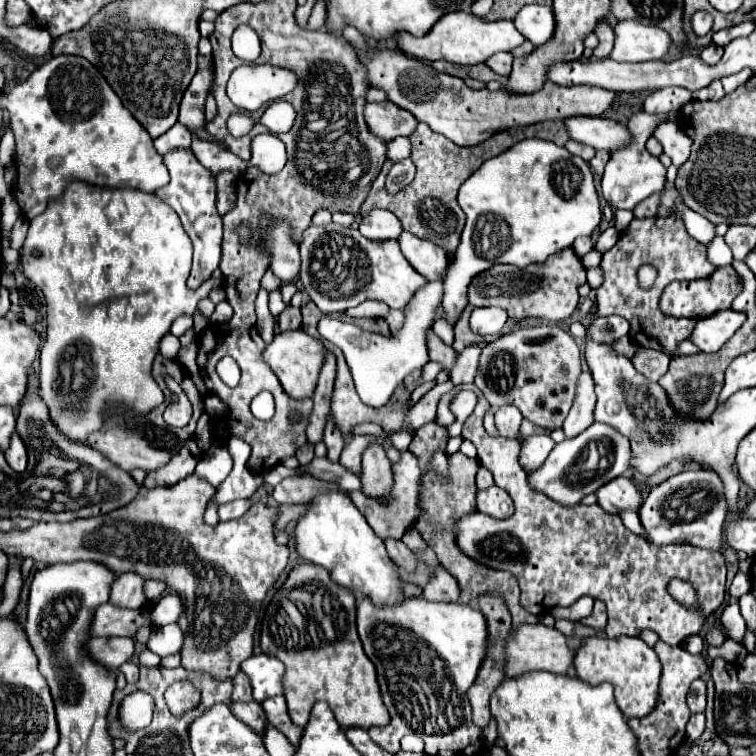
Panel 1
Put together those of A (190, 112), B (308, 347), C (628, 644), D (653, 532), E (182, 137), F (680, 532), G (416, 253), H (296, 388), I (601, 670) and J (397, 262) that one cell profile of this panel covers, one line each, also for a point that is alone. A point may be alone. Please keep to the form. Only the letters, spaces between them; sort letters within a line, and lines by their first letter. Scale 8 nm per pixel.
A
B H
C I
D F
E
G
J

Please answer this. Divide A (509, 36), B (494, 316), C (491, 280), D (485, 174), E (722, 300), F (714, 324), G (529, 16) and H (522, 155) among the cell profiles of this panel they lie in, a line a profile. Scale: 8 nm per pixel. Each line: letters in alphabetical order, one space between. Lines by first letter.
A
B
C
D H
E
F
G

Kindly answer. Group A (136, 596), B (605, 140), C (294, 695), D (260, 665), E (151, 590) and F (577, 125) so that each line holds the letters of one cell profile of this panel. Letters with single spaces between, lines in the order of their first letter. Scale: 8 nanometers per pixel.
A
B F
C
D
E

